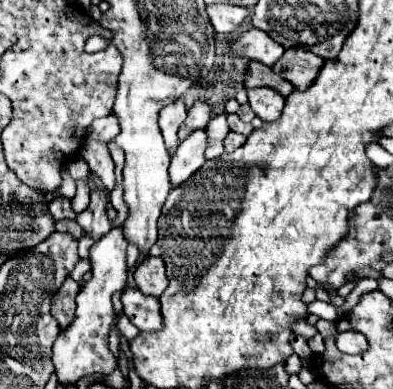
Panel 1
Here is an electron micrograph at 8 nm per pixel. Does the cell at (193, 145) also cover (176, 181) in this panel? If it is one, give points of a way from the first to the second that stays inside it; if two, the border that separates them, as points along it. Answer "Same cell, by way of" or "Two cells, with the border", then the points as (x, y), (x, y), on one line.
Same cell, by way of (178, 166)

